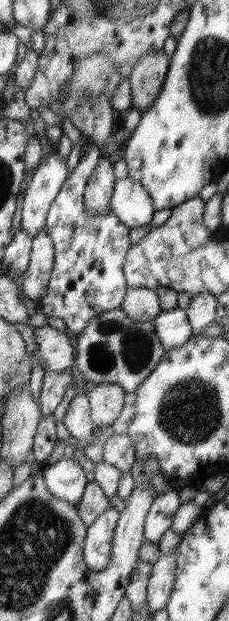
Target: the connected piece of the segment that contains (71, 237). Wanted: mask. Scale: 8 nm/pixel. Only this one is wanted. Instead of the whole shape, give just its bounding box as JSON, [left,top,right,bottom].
[37,143,131,335]

